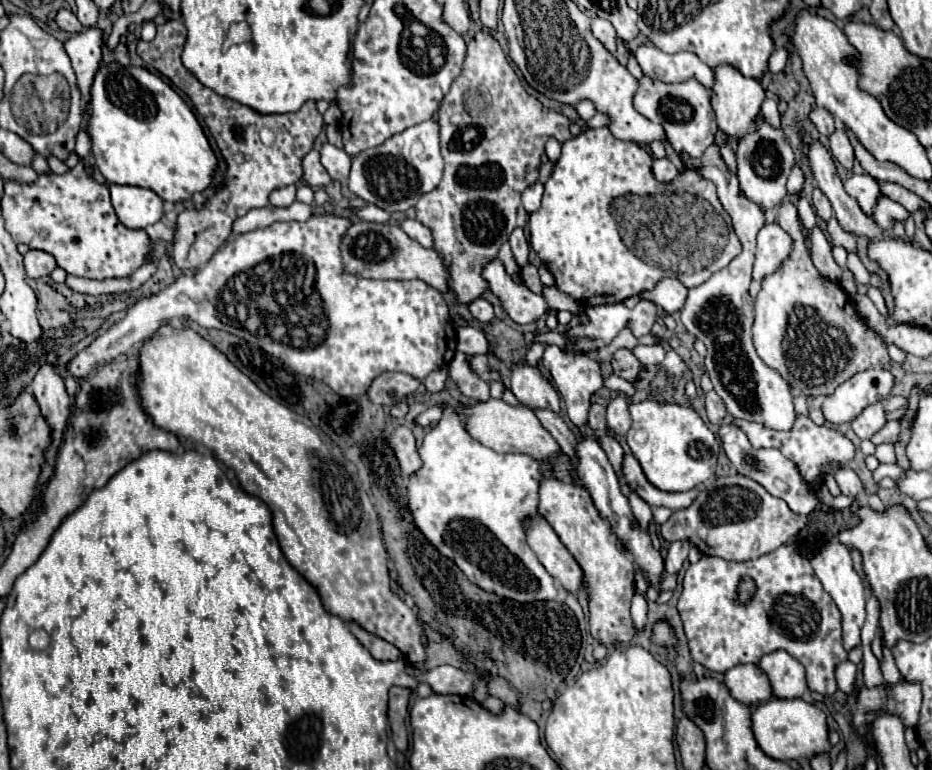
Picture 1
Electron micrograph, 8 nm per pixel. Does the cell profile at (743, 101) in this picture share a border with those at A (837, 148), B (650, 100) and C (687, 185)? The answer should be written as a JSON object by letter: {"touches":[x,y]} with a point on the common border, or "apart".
{"A":"apart","B":{"touches":[713,109]},"C":"apart"}

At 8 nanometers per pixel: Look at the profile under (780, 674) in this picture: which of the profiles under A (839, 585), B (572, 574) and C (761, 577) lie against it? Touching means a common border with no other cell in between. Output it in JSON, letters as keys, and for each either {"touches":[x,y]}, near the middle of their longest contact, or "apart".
{"A":"apart","B":"apart","C":{"touches":[792,657]}}

